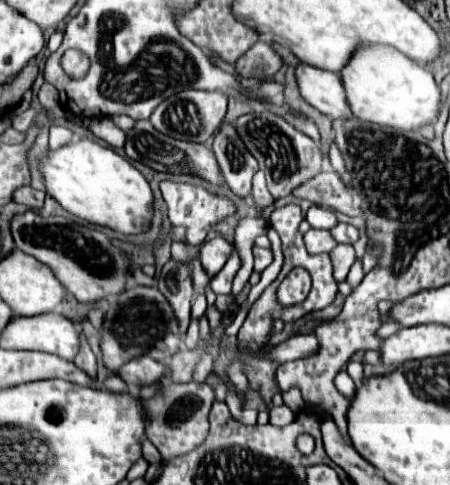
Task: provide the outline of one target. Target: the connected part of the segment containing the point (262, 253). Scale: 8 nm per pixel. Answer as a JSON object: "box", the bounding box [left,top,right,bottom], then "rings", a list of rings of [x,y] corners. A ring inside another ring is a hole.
{"box":[255,246,273,272],"rings":[[[255,246],[255,270],[263,272],[271,262],[273,262],[271,248],[259,248],[259,246]]]}

